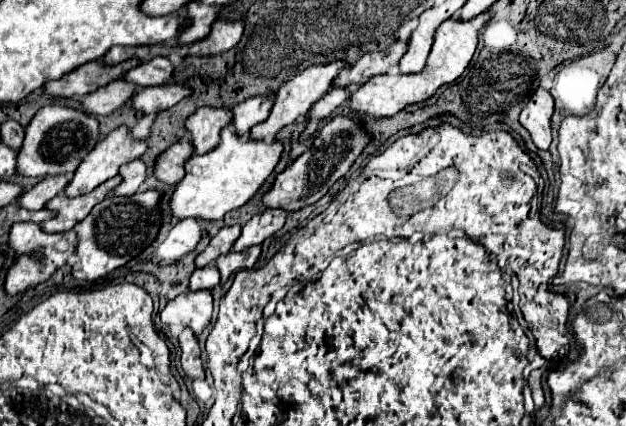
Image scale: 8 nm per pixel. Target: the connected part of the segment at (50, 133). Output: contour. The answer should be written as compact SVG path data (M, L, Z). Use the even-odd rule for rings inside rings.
M61 105L43 107L25 127L25 141L17 155L17 173L27 177L73 173L77 165L83 161L83 157L97 145L97 139L99 139L99 121L93 115L67 109ZM65 113L75 113L75 121Z

